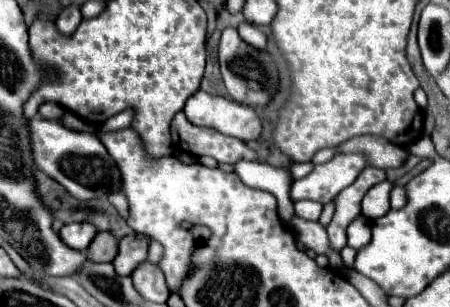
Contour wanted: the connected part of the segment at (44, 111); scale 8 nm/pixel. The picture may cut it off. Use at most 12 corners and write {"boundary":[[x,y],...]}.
{"boundary":[[44,102],[38,114],[48,120],[60,118],[64,108],[54,102]]}

